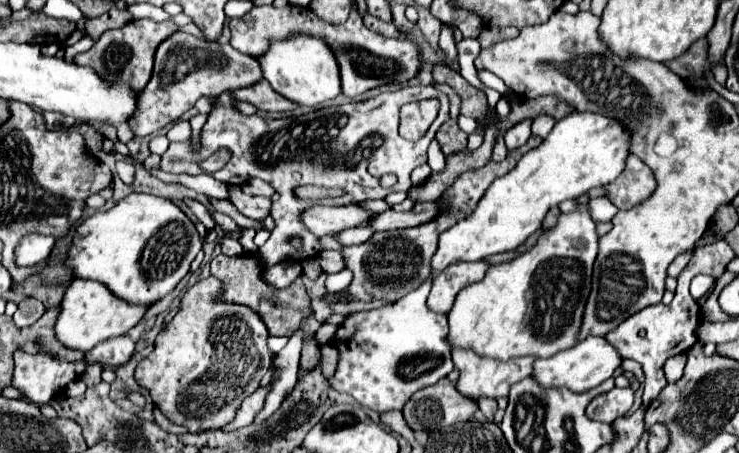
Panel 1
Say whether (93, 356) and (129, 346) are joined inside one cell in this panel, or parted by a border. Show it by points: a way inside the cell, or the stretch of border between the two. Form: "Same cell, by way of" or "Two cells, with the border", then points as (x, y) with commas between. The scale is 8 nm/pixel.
Same cell, by way of (115, 344)

